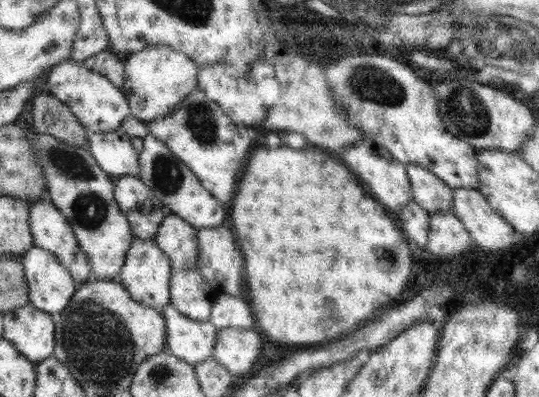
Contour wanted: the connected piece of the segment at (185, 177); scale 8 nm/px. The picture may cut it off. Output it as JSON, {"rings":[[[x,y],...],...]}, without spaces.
{"rings":[[[148,134],[143,139],[143,149],[139,154],[140,174],[137,177],[163,203],[166,211],[178,215],[197,230],[220,226],[226,219],[226,206],[206,191],[200,180],[186,166],[154,135]]]}

